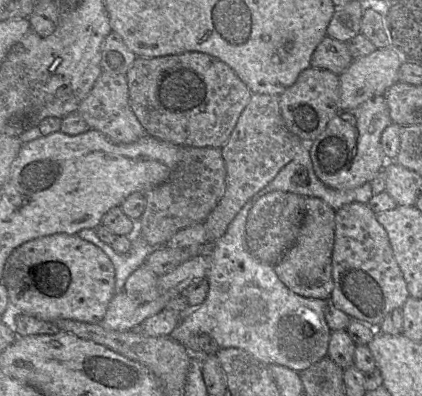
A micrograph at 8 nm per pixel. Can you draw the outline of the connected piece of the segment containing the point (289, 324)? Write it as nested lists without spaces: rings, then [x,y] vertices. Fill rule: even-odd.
[[[303,144],[294,159],[284,166],[269,184],[246,202],[229,224],[225,234],[212,243],[211,248],[207,252],[210,258],[209,269],[206,274],[206,279],[209,283],[208,295],[200,306],[191,308],[183,315],[177,327],[170,334],[173,339],[184,344],[190,337],[209,334],[215,339],[219,348],[240,348],[252,354],[265,365],[278,364],[296,372],[309,368],[328,355],[328,344],[331,334],[331,330],[325,320],[325,307],[328,300],[306,298],[291,291],[277,276],[275,264],[269,264],[254,257],[248,250],[246,242],[246,222],[250,210],[263,195],[272,191],[291,192],[304,197],[320,198],[335,211],[352,202],[368,204],[374,196],[371,182],[367,182],[354,189],[338,190],[326,186],[316,176],[314,170],[310,170],[312,177],[307,177],[304,174],[306,161],[307,163],[312,163],[309,144]],[[296,174],[300,174],[305,184],[298,183],[299,185],[297,185],[293,182],[293,177]]]

